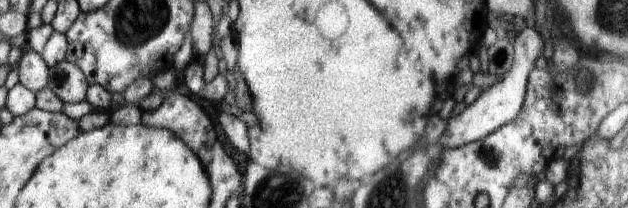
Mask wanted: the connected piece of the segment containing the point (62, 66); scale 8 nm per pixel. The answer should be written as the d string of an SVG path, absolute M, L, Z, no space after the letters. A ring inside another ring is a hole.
M66 60L59 62L56 66L49 69L49 81L47 87L58 95L62 102L82 102L88 96L89 83L84 71L74 63Z

